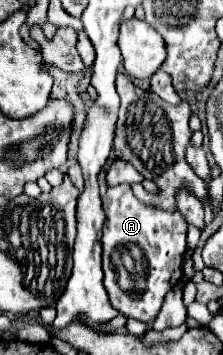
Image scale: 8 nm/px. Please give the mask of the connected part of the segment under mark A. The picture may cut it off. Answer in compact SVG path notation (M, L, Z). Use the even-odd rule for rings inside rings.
M129 184L113 186L103 196L105 224L103 224L103 284L109 294L111 304L127 318L151 324L161 306L165 294L179 284L183 278L183 256L185 256L185 238L187 224L179 212L165 212L153 206L139 202ZM121 272L133 274L139 278L145 276L145 292L125 292L119 286ZM145 272L145 274L141 274Z

